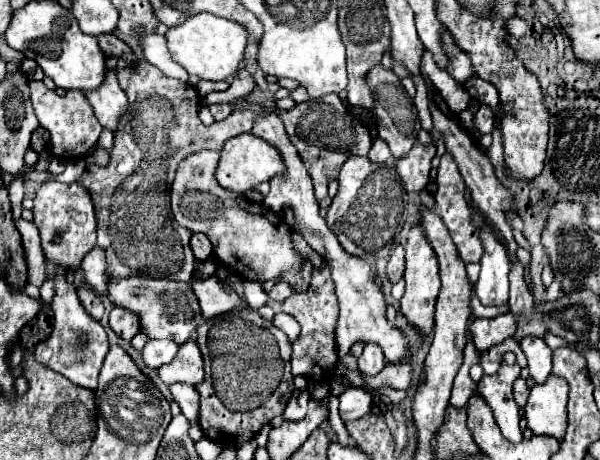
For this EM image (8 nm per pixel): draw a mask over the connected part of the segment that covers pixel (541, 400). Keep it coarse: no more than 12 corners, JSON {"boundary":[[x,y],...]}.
{"boundary":[[550,375],[532,387],[526,425],[564,437],[568,383]]}

